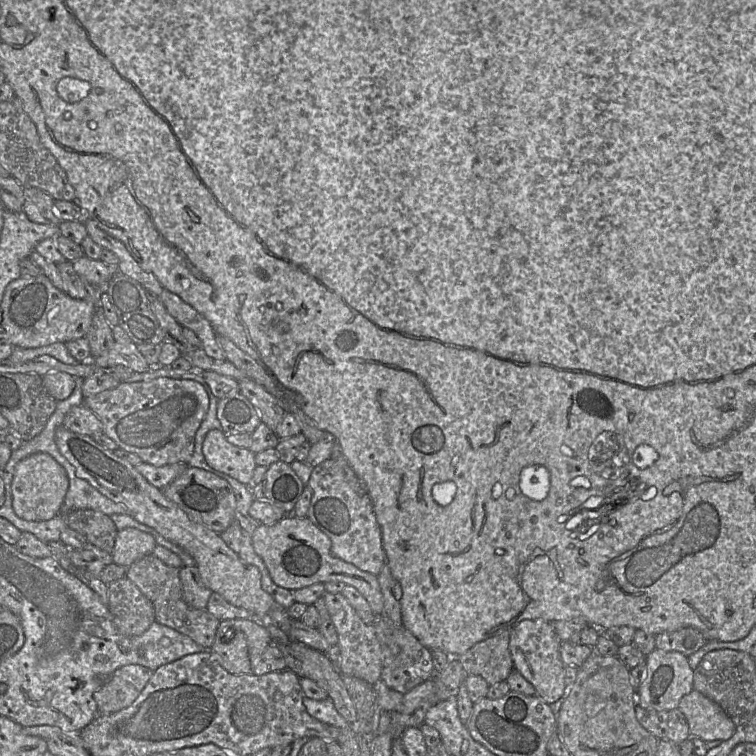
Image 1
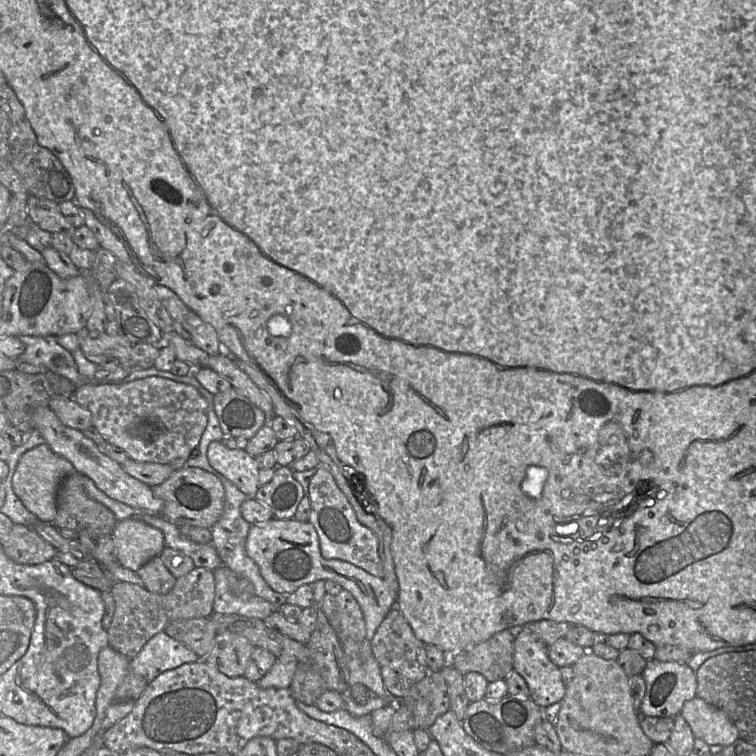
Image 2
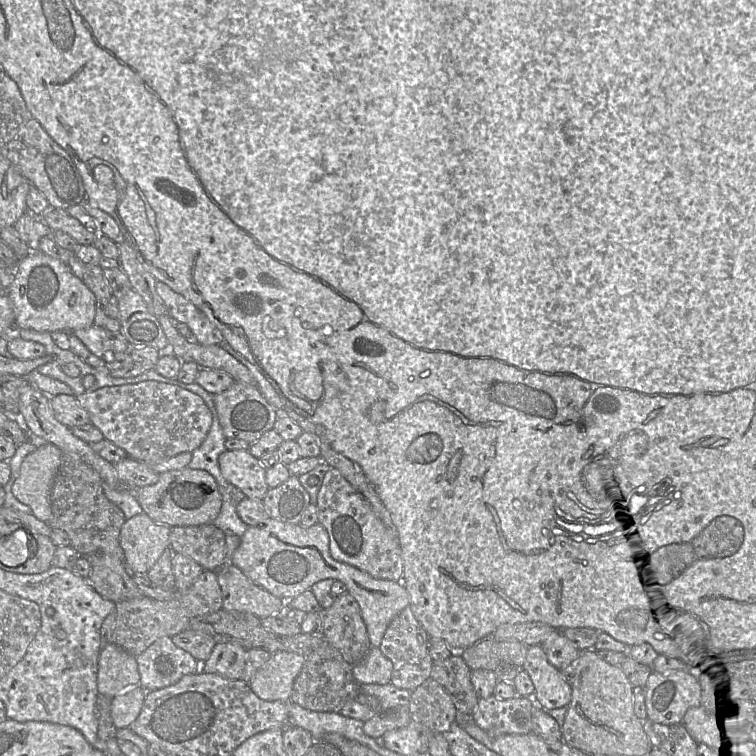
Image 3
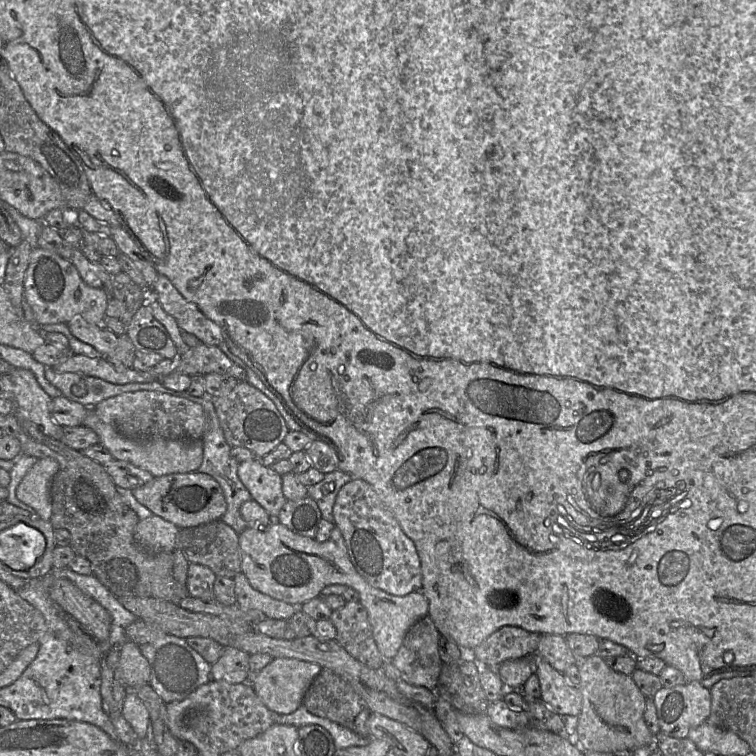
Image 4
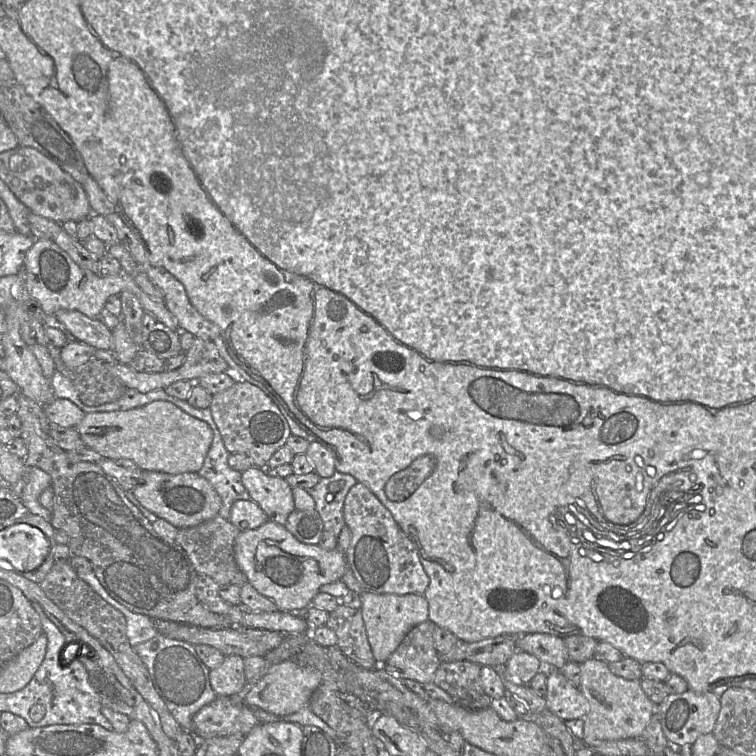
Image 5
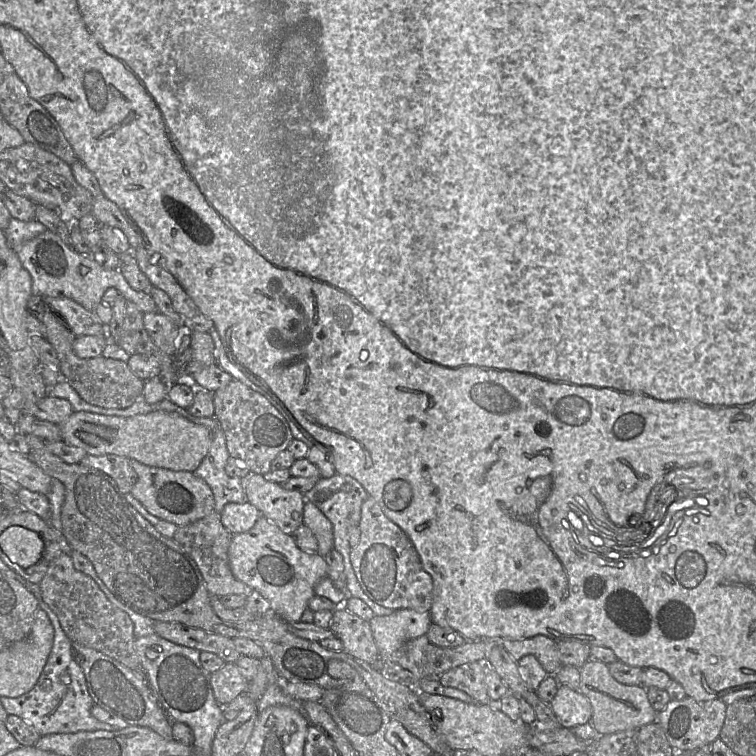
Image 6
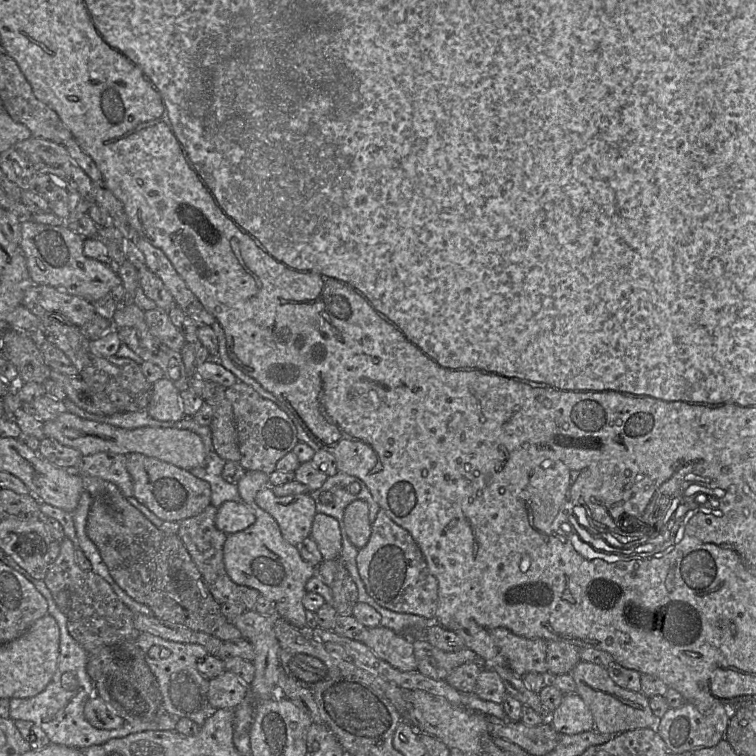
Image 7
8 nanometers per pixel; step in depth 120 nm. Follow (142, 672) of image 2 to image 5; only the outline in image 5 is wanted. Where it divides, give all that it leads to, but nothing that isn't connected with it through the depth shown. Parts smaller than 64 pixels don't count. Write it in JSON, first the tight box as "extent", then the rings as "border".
{"extent":[134,634,217,733],"border":[[[161,634],[152,639],[134,646],[134,651],[146,666],[154,687],[165,705],[184,731],[192,733],[193,717],[205,705],[210,704],[217,698],[210,680],[208,667],[200,660],[193,645],[175,639],[170,639]]]}

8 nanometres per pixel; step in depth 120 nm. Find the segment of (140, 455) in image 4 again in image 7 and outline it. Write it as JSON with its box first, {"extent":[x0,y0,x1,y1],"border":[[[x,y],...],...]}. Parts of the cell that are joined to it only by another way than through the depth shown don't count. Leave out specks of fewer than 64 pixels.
{"extent":[43,411,205,471],"border":[[[67,411],[53,420],[43,423],[44,435],[60,444],[77,449],[83,456],[98,452],[127,455],[140,453],[190,471],[205,459],[205,447],[201,437],[186,429],[166,427],[141,427],[124,429],[105,423],[80,418]]]}

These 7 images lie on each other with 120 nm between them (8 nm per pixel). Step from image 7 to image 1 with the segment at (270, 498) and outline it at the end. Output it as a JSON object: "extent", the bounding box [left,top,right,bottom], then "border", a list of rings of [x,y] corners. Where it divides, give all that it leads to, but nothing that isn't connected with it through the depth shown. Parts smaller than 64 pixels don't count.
{"extent":[202,429,257,485],"border":[[[212,429],[205,436],[202,451],[213,469],[250,485],[257,464],[255,454],[249,448],[231,444],[221,429]]]}

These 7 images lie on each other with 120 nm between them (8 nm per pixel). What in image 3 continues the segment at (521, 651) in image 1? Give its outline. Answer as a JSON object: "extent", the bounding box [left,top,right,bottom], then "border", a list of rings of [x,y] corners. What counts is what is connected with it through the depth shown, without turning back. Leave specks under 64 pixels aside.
{"extent":[522,645,571,711],"border":[[[541,645],[527,648],[522,670],[531,678],[534,685],[533,701],[546,711],[568,707],[571,702],[571,685],[559,670],[549,661]]]}

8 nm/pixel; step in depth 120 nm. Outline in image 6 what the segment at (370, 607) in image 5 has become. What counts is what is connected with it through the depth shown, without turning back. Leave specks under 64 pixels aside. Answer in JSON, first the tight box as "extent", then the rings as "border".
{"extent":[369,609,431,665],"border":[[[399,609],[393,611],[390,615],[374,616],[369,621],[369,625],[379,653],[379,665],[380,658],[388,657],[407,641],[425,635],[431,623],[429,611],[417,612],[413,609]]]}

